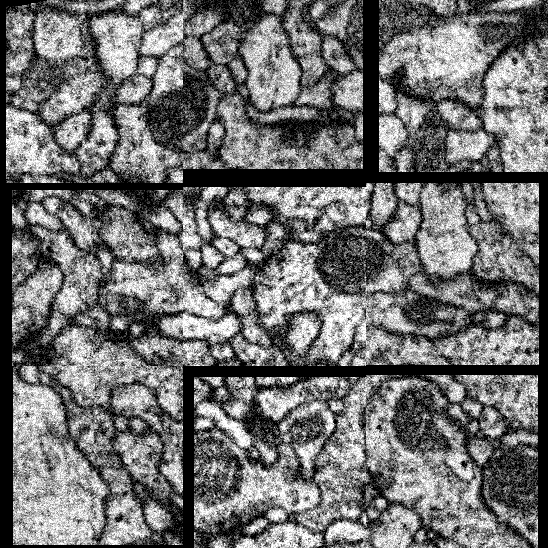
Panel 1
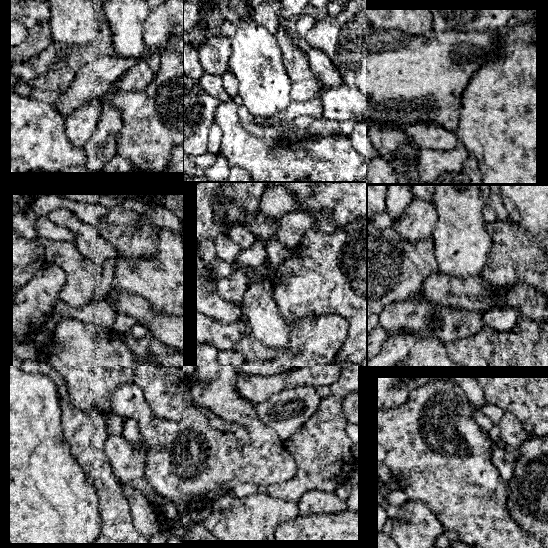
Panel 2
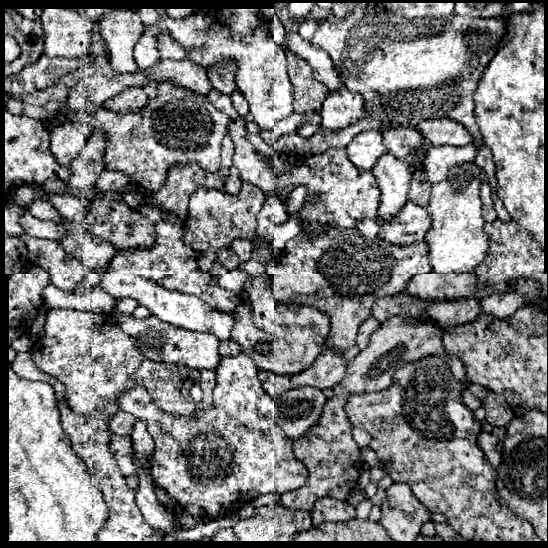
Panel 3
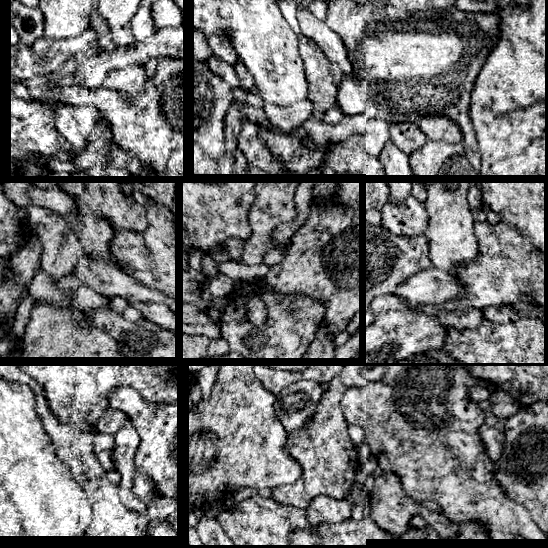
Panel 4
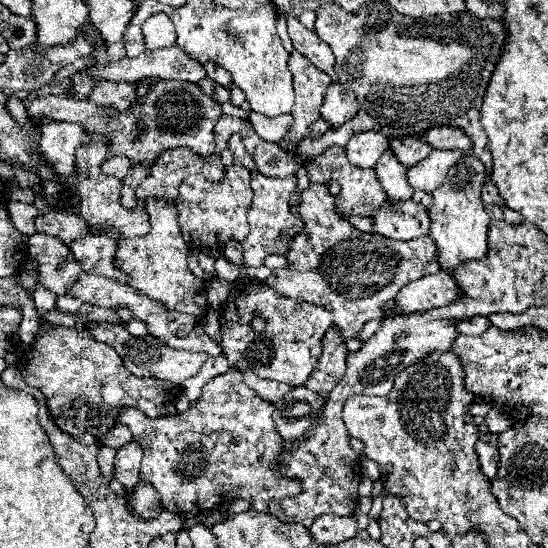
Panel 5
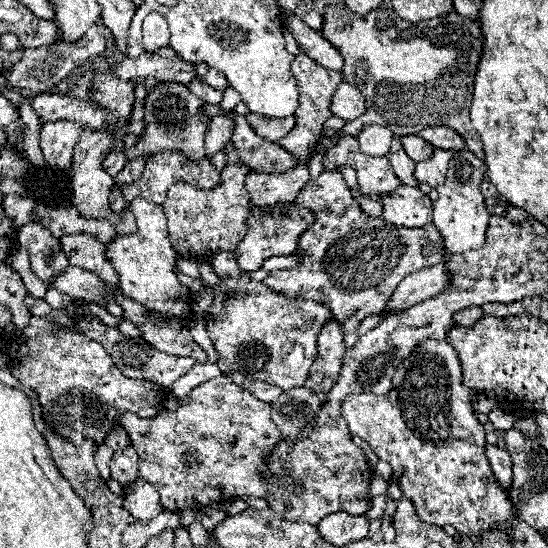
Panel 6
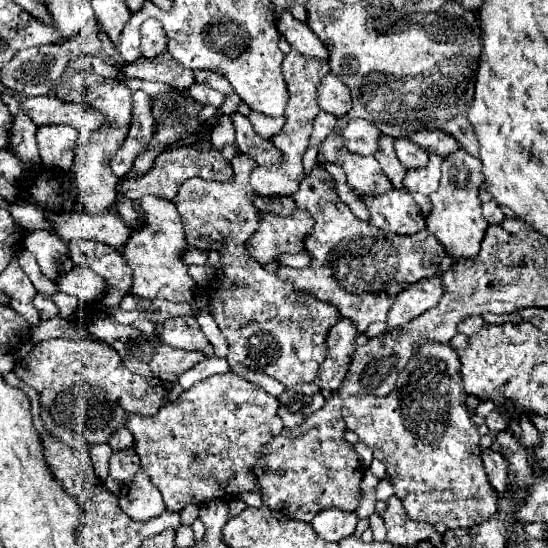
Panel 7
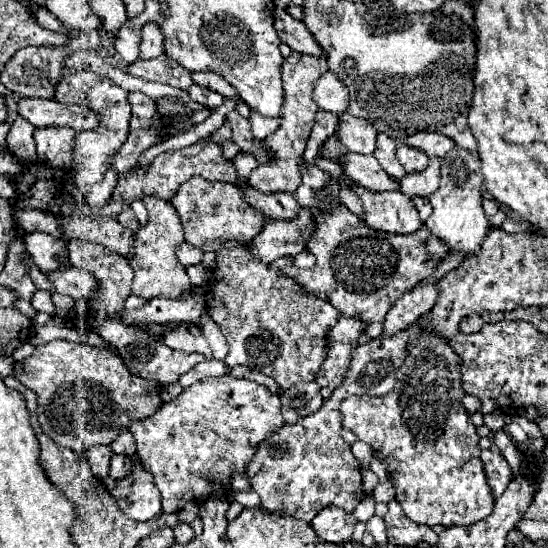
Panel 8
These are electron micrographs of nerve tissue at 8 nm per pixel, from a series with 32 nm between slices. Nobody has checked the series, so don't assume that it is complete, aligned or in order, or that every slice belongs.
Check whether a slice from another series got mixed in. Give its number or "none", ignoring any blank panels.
none

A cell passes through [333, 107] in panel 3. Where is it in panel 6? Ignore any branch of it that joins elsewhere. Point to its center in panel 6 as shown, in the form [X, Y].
[349, 104]

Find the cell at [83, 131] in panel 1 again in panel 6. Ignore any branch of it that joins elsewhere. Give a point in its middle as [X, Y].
[59, 138]

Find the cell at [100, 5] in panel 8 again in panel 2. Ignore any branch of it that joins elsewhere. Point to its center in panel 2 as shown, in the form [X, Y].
[125, 13]

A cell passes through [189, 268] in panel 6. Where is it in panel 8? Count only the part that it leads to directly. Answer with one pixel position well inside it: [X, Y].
[189, 256]

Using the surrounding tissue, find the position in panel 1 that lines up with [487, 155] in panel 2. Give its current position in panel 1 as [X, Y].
[507, 140]

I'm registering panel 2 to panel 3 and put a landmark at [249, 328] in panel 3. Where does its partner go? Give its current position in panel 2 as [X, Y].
[250, 341]

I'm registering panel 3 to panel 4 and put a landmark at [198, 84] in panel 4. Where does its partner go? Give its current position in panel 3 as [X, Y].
[196, 115]

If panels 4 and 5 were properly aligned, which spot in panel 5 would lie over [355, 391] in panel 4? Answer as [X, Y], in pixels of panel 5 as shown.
[358, 401]

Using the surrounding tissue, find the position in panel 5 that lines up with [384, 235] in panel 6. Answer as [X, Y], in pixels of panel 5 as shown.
[374, 248]

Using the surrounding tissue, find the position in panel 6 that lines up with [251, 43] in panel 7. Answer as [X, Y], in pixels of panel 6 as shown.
[255, 43]

